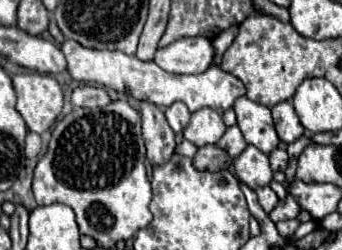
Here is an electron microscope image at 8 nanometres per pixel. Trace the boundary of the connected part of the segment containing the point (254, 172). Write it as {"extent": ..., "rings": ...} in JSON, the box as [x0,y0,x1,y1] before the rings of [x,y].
{"extent":[234,146,272,190],"rings":[[[248,146],[234,160],[234,172],[238,180],[242,180],[252,190],[256,190],[258,186],[268,186],[272,182],[272,168],[268,164],[268,156],[254,146]]]}

